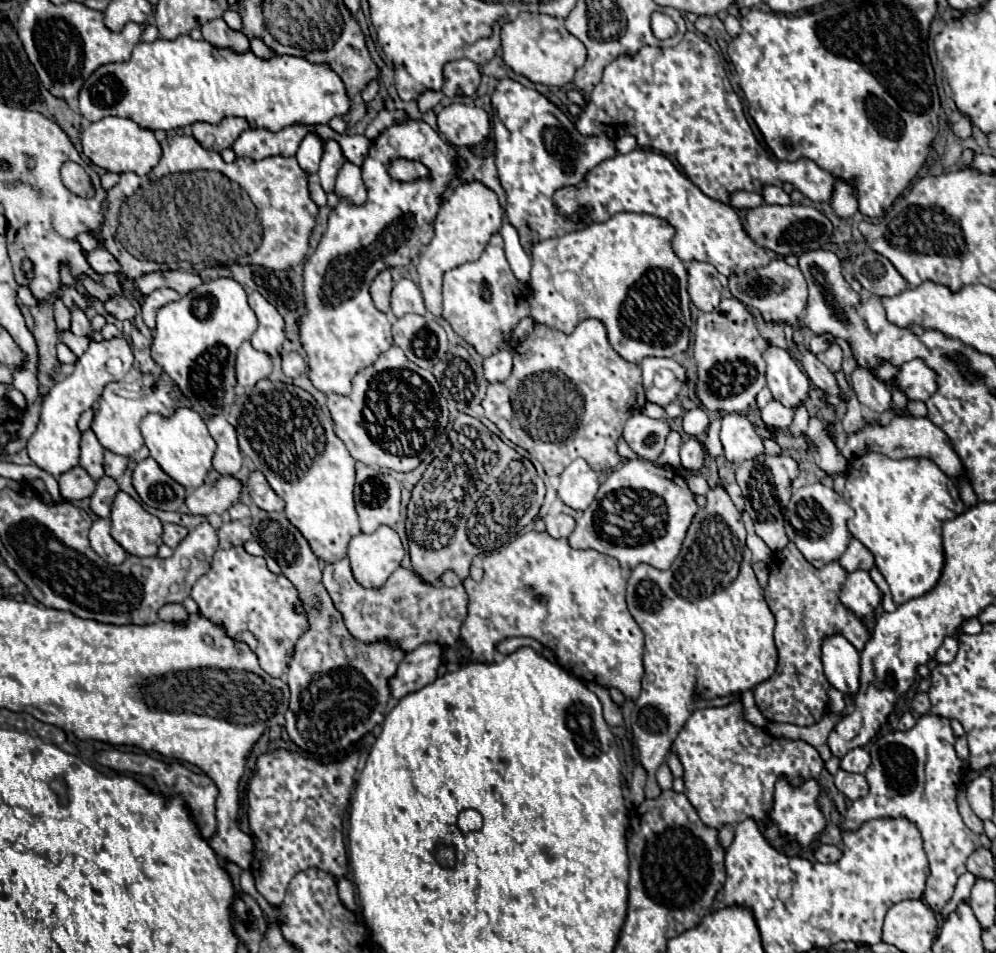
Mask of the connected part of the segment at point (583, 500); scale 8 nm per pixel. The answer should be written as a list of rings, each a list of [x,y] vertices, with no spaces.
[[[577,458],[561,474],[561,484],[557,488],[557,494],[567,506],[583,512],[593,502],[597,488],[599,488],[597,474],[589,468],[589,464],[583,458]]]

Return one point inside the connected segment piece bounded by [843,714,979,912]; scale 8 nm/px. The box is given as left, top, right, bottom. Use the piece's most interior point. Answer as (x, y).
(918, 772)

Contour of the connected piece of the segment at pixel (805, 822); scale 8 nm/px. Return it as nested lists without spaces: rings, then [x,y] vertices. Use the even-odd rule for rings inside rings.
[[[777,780],[771,822],[767,824],[767,830],[765,830],[765,838],[777,850],[783,850],[785,840],[797,840],[801,848],[809,848],[817,840],[817,834],[825,828],[825,818],[817,808],[817,796],[819,796],[819,784],[815,780],[807,780],[799,788],[789,786],[785,780]]]

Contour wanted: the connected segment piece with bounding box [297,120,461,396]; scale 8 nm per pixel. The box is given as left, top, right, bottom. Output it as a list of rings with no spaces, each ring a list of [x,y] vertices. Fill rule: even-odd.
[[[407,120],[403,124],[395,124],[387,128],[379,138],[373,140],[369,148],[369,156],[363,162],[363,182],[367,186],[367,204],[353,206],[347,200],[339,200],[337,208],[329,216],[329,226],[325,234],[321,236],[315,252],[305,260],[303,266],[303,296],[305,296],[305,316],[299,316],[297,328],[299,328],[299,340],[307,352],[309,362],[309,380],[311,384],[321,390],[323,394],[341,394],[349,396],[351,392],[351,380],[357,372],[373,364],[381,352],[389,350],[393,344],[391,334],[391,322],[383,312],[379,312],[371,300],[369,286],[377,272],[385,268],[401,268],[407,266],[421,250],[421,236],[423,246],[433,236],[433,220],[439,210],[439,196],[453,178],[453,174],[459,172],[459,162],[455,160],[457,152],[451,144],[441,140],[441,136],[423,120]],[[389,158],[413,158],[423,162],[431,174],[433,180],[413,180],[413,182],[397,182],[387,174],[387,162]]]

